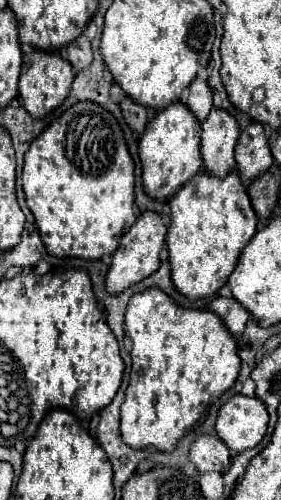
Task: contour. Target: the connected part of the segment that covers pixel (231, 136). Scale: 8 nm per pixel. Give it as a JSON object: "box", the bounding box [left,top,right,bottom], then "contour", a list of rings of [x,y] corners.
{"box":[202,108,240,174],"contour":[[[212,108],[202,122],[202,160],[206,170],[214,174],[226,174],[236,168],[234,146],[240,136],[236,118],[220,108]]]}

